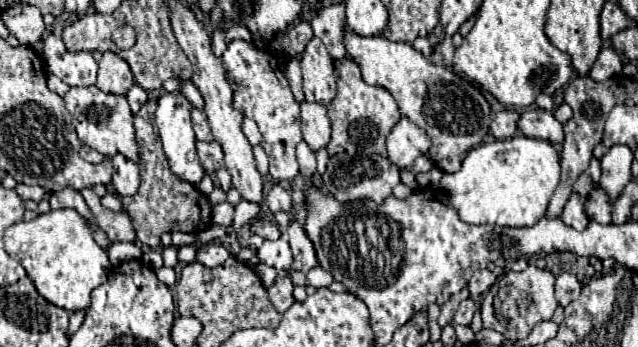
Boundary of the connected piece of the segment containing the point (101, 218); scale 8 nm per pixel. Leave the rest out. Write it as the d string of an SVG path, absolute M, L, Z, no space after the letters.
M82 189L80 193L82 193L84 201L88 203L90 211L94 213L98 227L100 227L102 231L106 231L108 239L134 239L134 237L136 237L128 213L124 213L124 211L114 213L114 211L102 207L100 197L98 197L92 189Z

